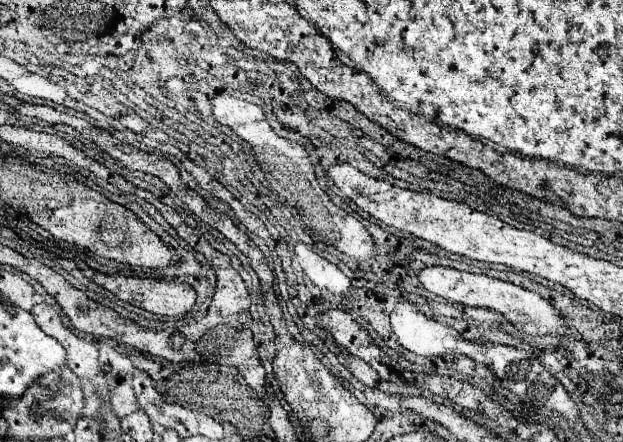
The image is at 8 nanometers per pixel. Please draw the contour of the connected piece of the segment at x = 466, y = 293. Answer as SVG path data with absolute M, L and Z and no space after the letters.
M428 267L428 291L444 297L450 303L496 309L512 325L516 325L522 333L528 333L528 335L546 335L546 333L550 333L548 325L564 325L562 317L554 311L554 307L548 301L542 301L542 297L538 297L536 293L516 287L512 283L504 283L500 279L486 277L486 275L464 273L464 271L452 269L452 267Z

